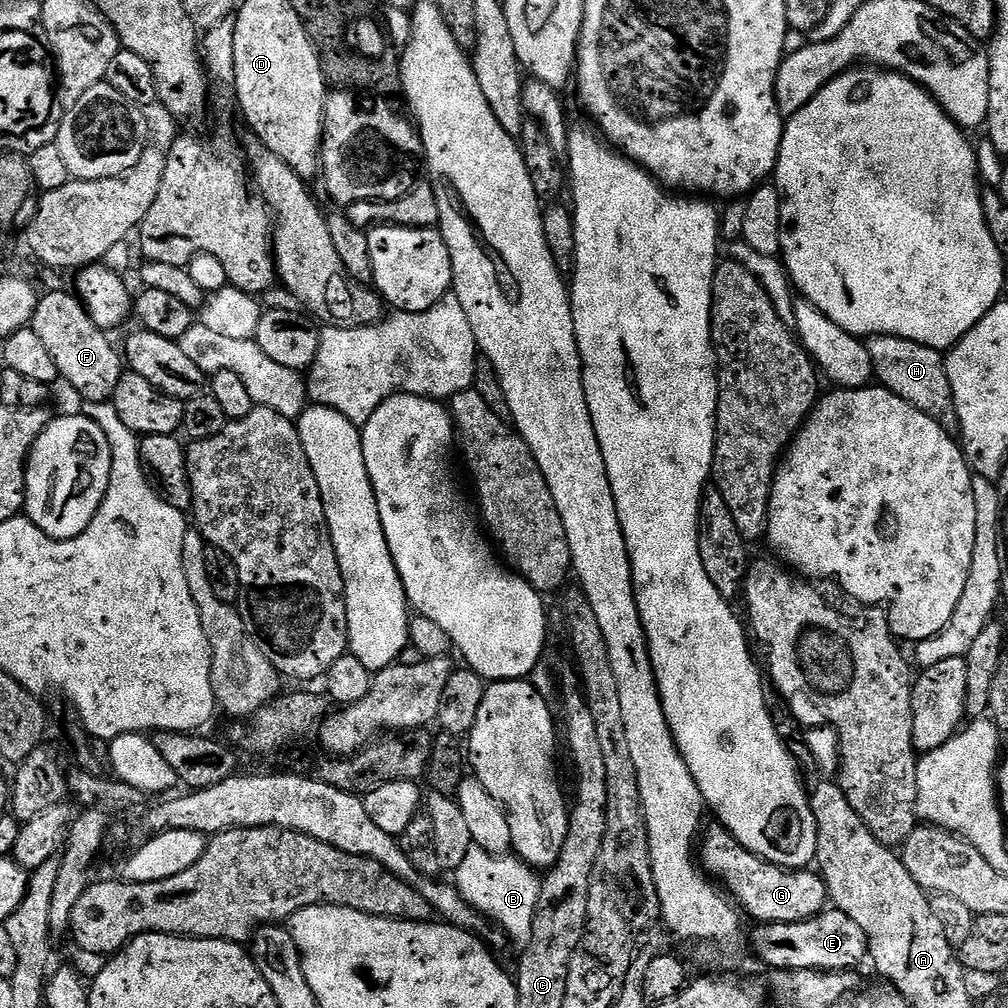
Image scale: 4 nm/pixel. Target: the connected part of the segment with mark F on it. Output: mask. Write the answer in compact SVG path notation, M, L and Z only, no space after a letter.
M48 292L45 296L43 293L36 301L30 327L42 338L54 366L58 366L60 380L68 383L81 396L81 401L89 404L111 401L122 375L121 353L117 345L115 348L108 341L109 333L92 321L84 305L69 292Z

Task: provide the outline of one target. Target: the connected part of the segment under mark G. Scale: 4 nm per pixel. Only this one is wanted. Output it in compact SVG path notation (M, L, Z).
M710 824L703 829L698 844L699 863L713 881L722 885L723 891L735 901L745 917L753 916L753 921L762 924L777 924L802 922L825 911L829 903L828 887L819 874L808 868L781 868L771 864L746 850L746 846L739 844L723 824Z

